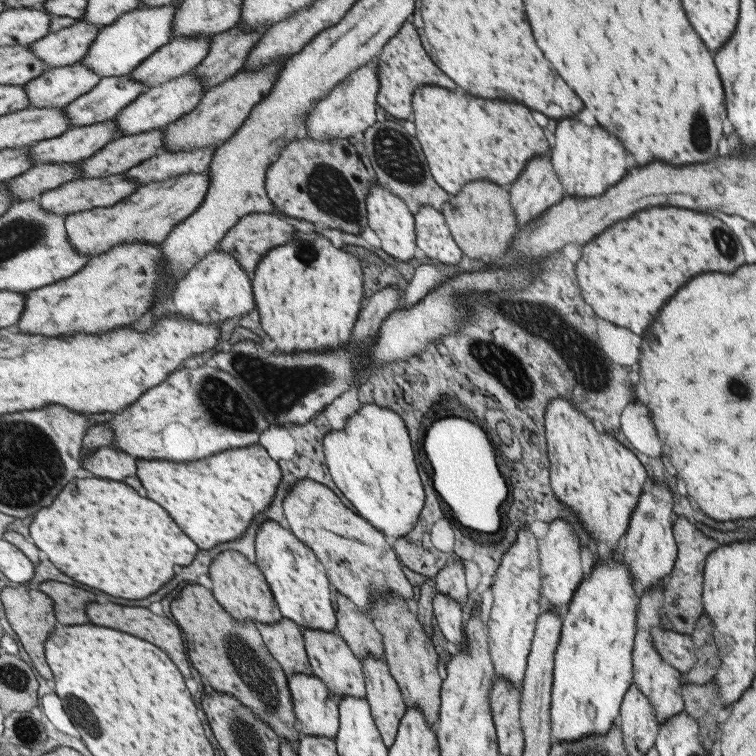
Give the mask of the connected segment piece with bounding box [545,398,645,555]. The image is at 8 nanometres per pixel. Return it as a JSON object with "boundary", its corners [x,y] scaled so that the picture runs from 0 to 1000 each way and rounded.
{"boundary":[[[733,526],[725,532],[721,546],[721,574],[726,574],[726,619],[731,630],[734,659],[763,683],[769,696],[792,717],[796,733],[802,734],[815,725],[816,714],[827,706],[829,688],[833,688],[835,675],[841,672],[843,659],[847,659],[848,643],[853,635],[853,622],[840,606],[837,598],[821,589],[808,573],[792,574],[782,556],[750,528]]]}

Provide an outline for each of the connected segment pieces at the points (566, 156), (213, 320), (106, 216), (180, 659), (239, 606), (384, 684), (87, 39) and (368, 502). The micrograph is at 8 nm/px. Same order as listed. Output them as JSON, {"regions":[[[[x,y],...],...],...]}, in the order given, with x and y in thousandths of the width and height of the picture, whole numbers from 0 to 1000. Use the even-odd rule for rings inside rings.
{"regions":[[[[741,159],[737,161],[737,183],[728,194],[728,213],[733,220],[747,259],[771,261],[792,259],[803,251],[803,246],[819,241],[827,230],[827,196],[821,188],[795,167],[779,169],[763,159]]],[[[292,325],[275,336],[259,354],[254,354],[243,370],[234,374],[229,392],[228,413],[235,413],[250,425],[266,430],[292,430],[303,421],[313,418],[319,422],[339,409],[333,369],[319,348],[292,329]]],[[[278,226],[238,230],[184,249],[144,275],[126,274],[87,286],[91,317],[102,333],[131,339],[161,320],[196,320],[216,324],[229,303],[254,286],[270,270],[278,249]]],[[[123,796],[118,799],[118,817],[123,825],[131,828],[149,828],[152,833],[165,833],[171,839],[181,839],[184,844],[192,844],[197,849],[208,849],[208,854],[213,854],[226,870],[229,876],[234,876],[234,881],[239,881],[239,889],[253,897],[253,876],[247,870],[247,860],[245,860],[245,847],[242,847],[242,836],[239,831],[231,825],[231,820],[221,817],[221,815],[208,815],[194,804],[176,804],[176,802],[155,802],[149,796],[144,799],[131,799]],[[234,844],[234,847],[231,847]]],[[[298,729],[288,733],[274,761],[280,769],[280,782],[286,792],[313,821],[335,820],[356,825],[370,823],[376,817],[349,757],[320,730]]],[[[496,866],[485,868],[479,876],[485,902],[481,922],[488,930],[491,947],[504,979],[515,989],[521,984],[530,948],[540,937],[512,876]]],[[[111,25],[86,36],[41,58],[42,67],[66,90],[91,87],[107,81],[118,71],[118,63],[130,49],[134,34]]],[[[480,534],[460,553],[454,569],[438,569],[429,583],[430,606],[435,627],[443,643],[451,649],[459,667],[487,692],[504,702],[513,714],[540,709],[552,690],[560,672],[560,646],[549,624],[549,608],[541,590],[538,569],[530,553],[520,542],[497,534]]]]}

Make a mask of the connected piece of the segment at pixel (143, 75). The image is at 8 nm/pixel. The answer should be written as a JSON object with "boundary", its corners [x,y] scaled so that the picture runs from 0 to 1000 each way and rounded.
{"boundary":[[[230,48],[224,58],[213,62],[208,70],[197,75],[179,95],[172,98],[193,114],[193,120],[213,114],[230,103],[237,103],[262,89],[275,75],[279,49],[276,48]]]}

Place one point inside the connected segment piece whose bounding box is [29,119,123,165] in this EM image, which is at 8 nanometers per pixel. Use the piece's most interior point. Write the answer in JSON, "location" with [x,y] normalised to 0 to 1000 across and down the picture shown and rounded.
{"location":[103,190]}

